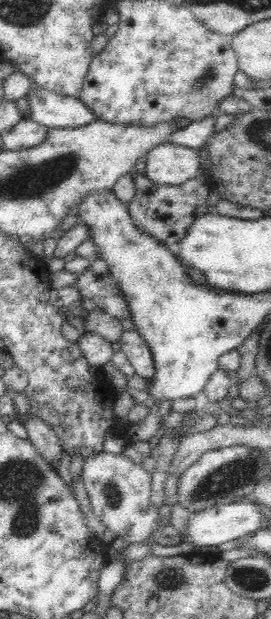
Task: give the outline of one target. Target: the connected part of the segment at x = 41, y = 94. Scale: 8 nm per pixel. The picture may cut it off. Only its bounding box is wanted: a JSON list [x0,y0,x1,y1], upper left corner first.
[23,88,98,128]

